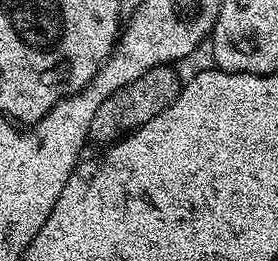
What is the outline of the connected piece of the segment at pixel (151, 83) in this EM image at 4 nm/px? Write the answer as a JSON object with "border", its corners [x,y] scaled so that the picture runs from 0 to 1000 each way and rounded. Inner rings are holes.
{"border":[[[622,249],[529,264],[529,280],[500,295],[500,310],[442,326],[442,341],[399,356],[399,372],[385,372],[371,402],[356,402],[342,452],[327,460],[324,536],[338,552],[349,544],[403,556],[482,502],[511,498],[522,471],[543,464],[543,448],[572,448],[572,433],[586,433],[586,418],[601,418],[601,402],[615,402],[651,352],[658,303],[655,291],[637,291],[637,264]]]}

